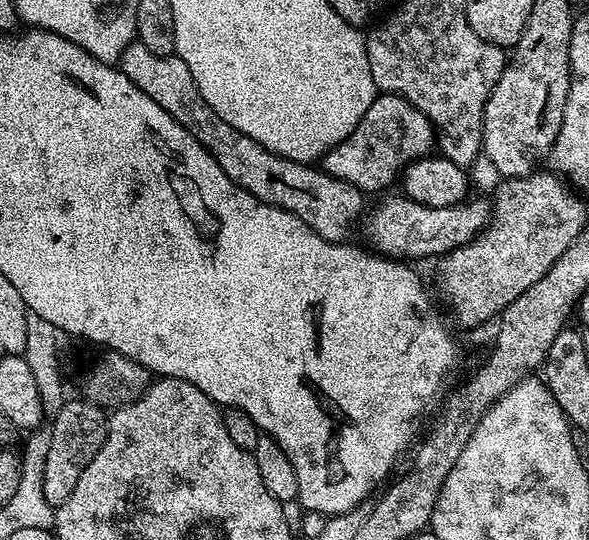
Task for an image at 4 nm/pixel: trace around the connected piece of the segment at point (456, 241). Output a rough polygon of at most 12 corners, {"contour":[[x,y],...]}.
{"contour":[[403,195],[363,218],[389,259],[432,257],[470,243],[490,220],[475,195],[426,207]]}

